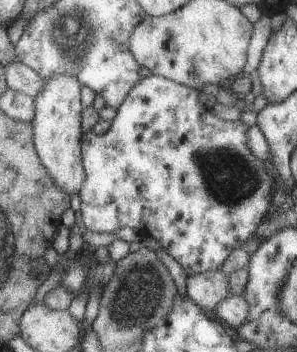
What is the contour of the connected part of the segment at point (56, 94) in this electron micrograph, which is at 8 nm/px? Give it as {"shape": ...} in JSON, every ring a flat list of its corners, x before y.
{"shape":[[56,74,54,78,47,80,44,90,34,99,36,108,33,124,33,143,40,157,42,166,48,170,50,178,56,182,60,190,66,194,81,191,82,184,86,180,84,166,82,164,82,111,81,101,82,85,74,76,68,74]]}

